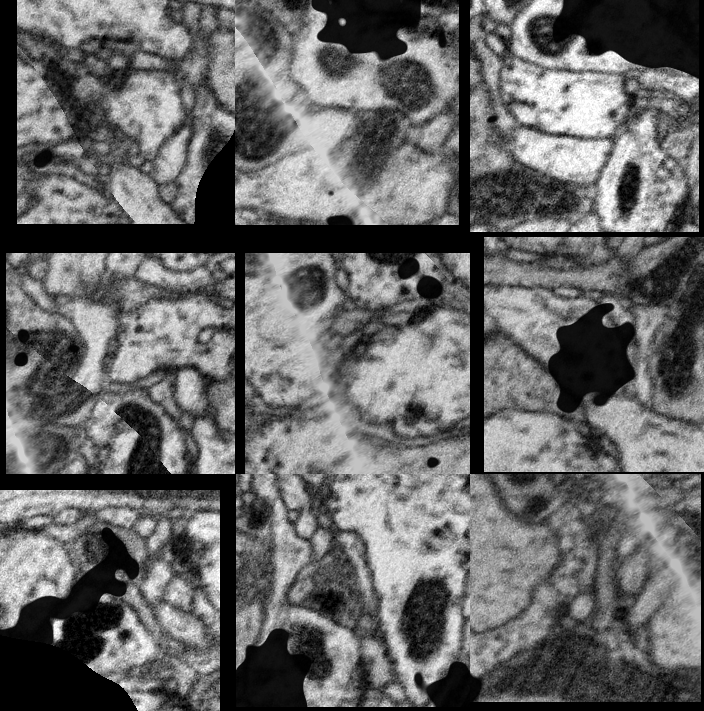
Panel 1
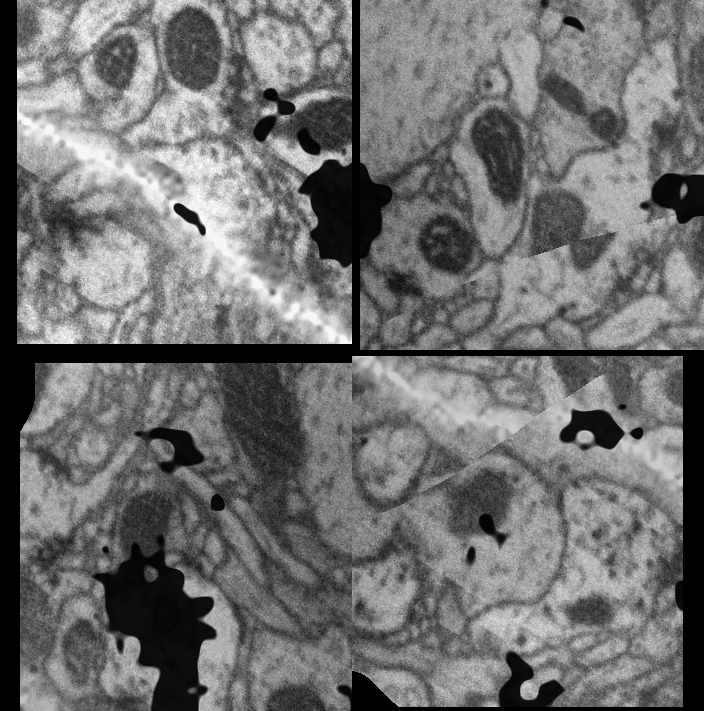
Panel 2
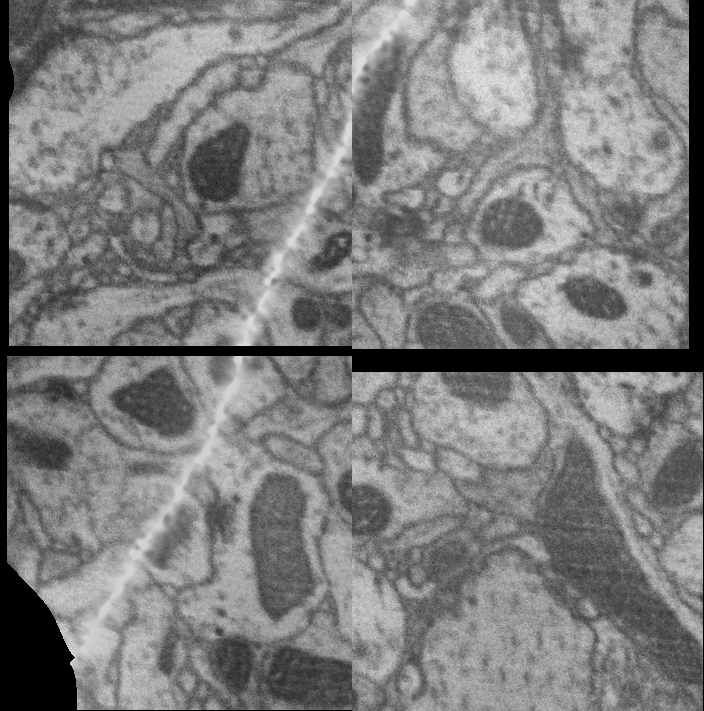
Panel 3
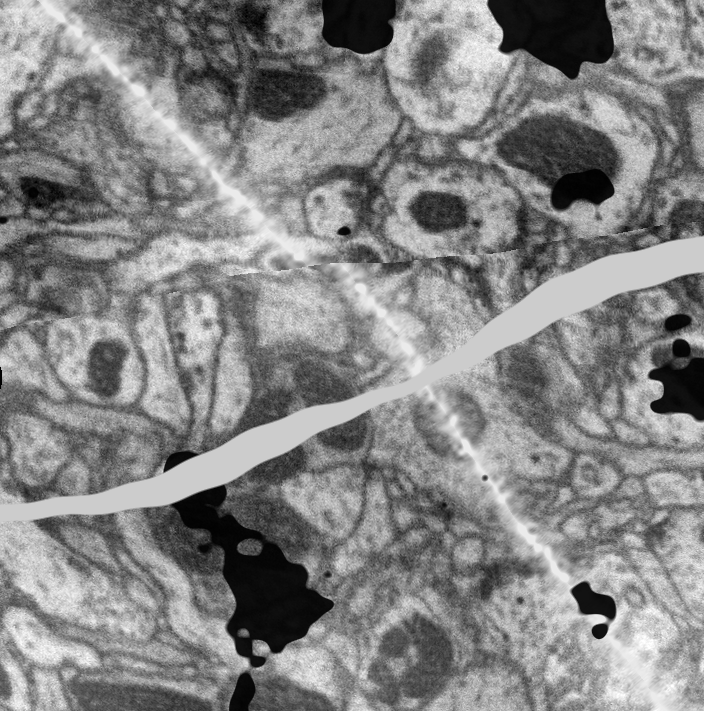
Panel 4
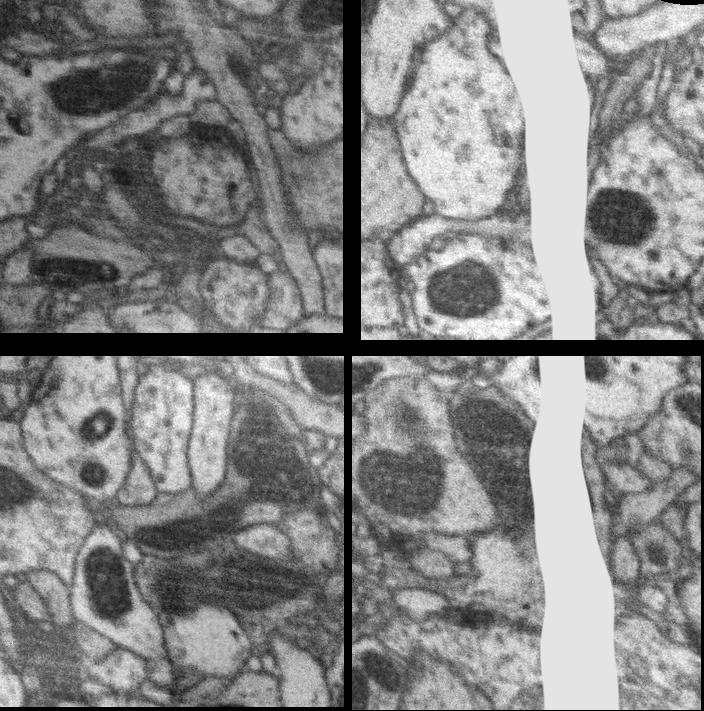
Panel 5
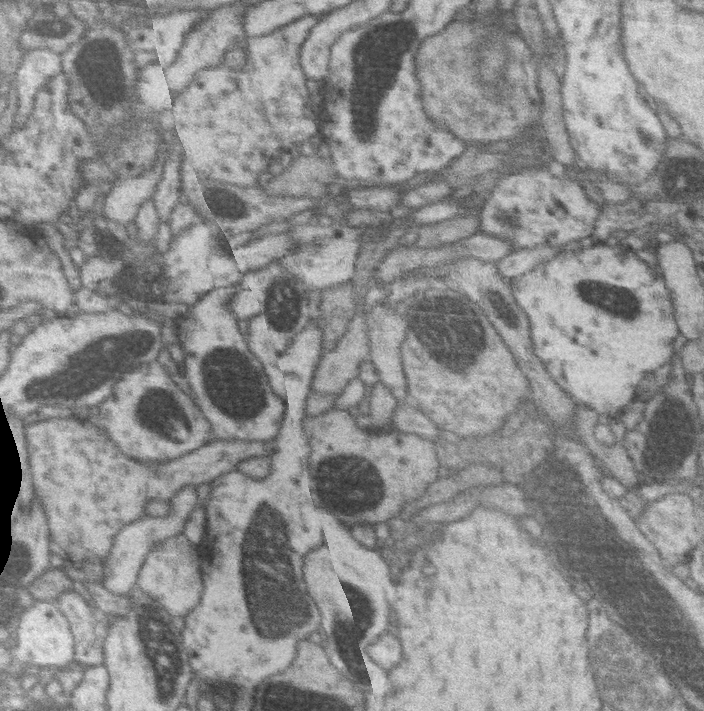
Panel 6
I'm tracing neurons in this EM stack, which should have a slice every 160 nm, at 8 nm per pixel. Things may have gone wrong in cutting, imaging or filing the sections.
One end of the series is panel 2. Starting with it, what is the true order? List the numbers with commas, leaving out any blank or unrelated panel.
2, 6, 3, 1, 5, 4

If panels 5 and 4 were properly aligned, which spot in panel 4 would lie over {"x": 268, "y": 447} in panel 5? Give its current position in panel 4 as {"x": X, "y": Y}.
{"x": 306, "y": 365}

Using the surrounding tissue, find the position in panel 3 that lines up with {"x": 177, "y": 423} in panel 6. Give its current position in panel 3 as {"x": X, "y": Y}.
{"x": 173, "y": 409}

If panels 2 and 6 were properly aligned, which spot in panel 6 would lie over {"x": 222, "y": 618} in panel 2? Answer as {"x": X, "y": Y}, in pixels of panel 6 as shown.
{"x": 555, "y": 373}

